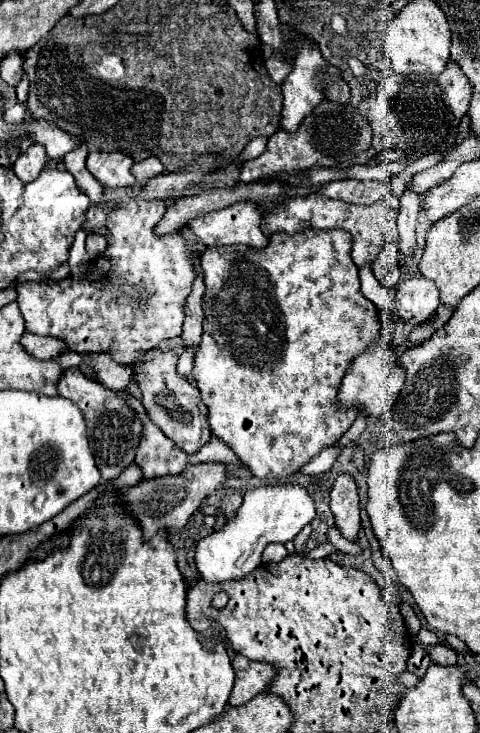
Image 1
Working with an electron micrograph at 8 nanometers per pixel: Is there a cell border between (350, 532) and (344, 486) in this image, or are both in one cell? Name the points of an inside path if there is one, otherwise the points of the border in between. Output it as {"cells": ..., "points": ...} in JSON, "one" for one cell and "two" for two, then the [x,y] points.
{"cells":"one","points":[[352,518]]}

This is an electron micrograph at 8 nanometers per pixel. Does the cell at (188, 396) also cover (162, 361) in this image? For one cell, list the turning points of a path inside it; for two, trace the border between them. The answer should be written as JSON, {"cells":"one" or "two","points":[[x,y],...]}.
{"cells":"one","points":[[179,397],[178,384]]}

